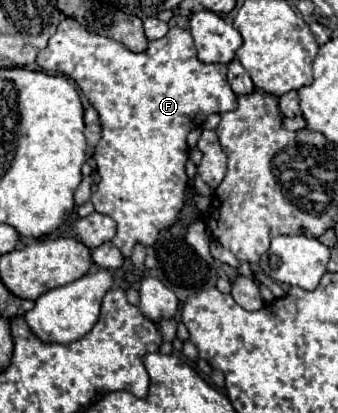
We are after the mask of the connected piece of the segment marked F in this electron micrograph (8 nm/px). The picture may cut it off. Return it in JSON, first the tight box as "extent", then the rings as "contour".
{"extent":[36,18,236,258],"contour":[[[66,18],[58,24],[56,34],[50,36],[48,46],[38,54],[36,62],[44,72],[60,72],[72,78],[98,110],[102,138],[94,148],[94,160],[100,182],[90,200],[96,212],[108,214],[116,220],[118,230],[112,244],[118,246],[124,258],[130,258],[136,244],[152,248],[158,240],[158,232],[172,226],[184,206],[184,194],[188,188],[184,168],[188,160],[186,134],[194,128],[194,122],[196,126],[202,126],[208,114],[222,114],[236,108],[236,94],[226,82],[226,66],[200,62],[190,32],[178,26],[170,28],[164,38],[152,40],[144,52],[134,54],[114,38],[88,32],[74,18]]]}

